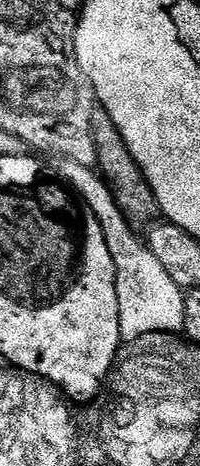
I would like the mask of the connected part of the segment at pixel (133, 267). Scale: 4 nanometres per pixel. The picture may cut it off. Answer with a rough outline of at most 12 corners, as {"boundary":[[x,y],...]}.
{"boundary":[[90,166],[58,176],[93,211],[117,277],[120,338],[180,332],[184,290]]}

